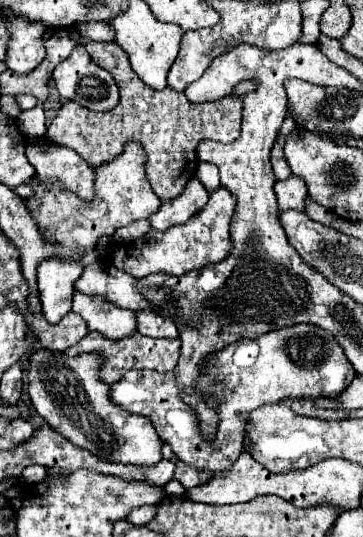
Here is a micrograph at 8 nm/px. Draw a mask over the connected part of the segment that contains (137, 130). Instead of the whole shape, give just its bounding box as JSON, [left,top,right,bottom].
[47,43,241,201]

